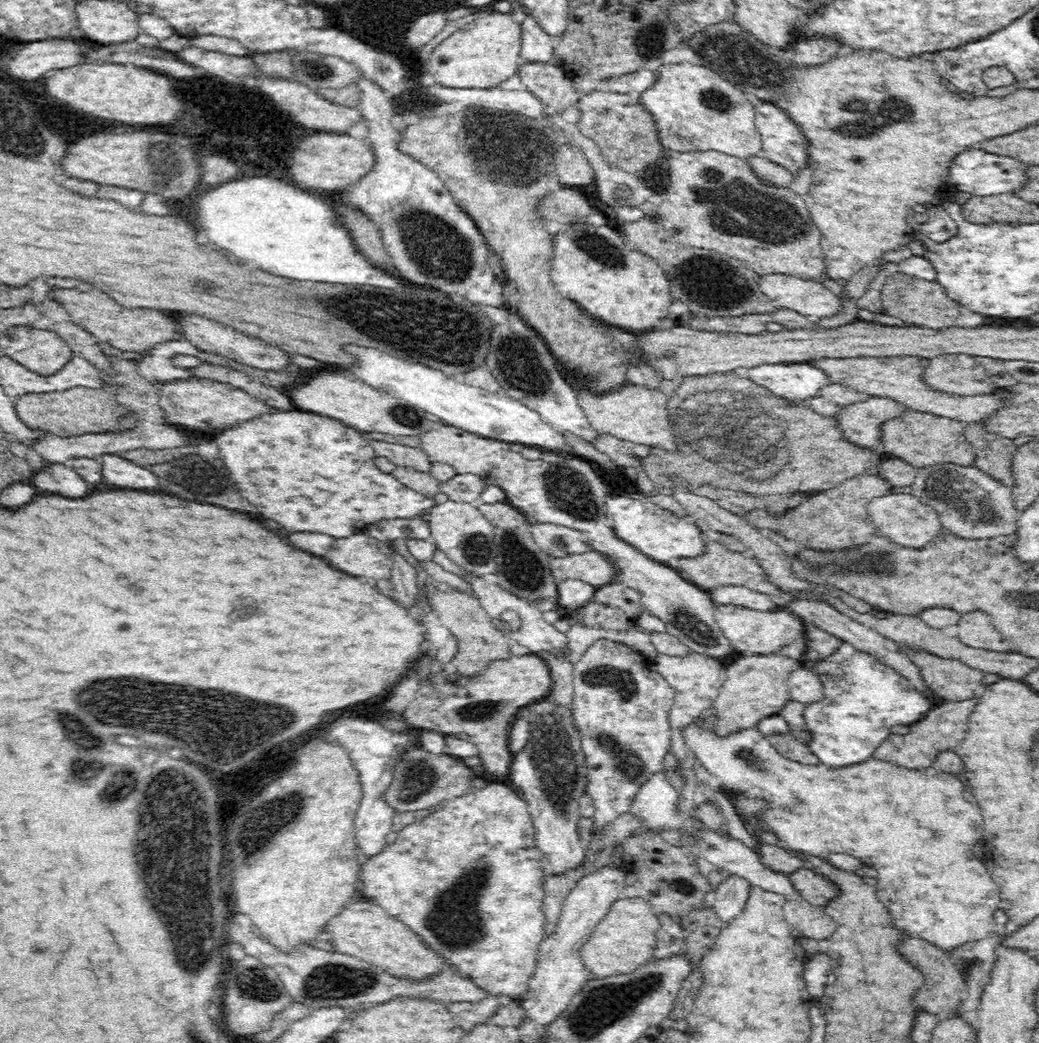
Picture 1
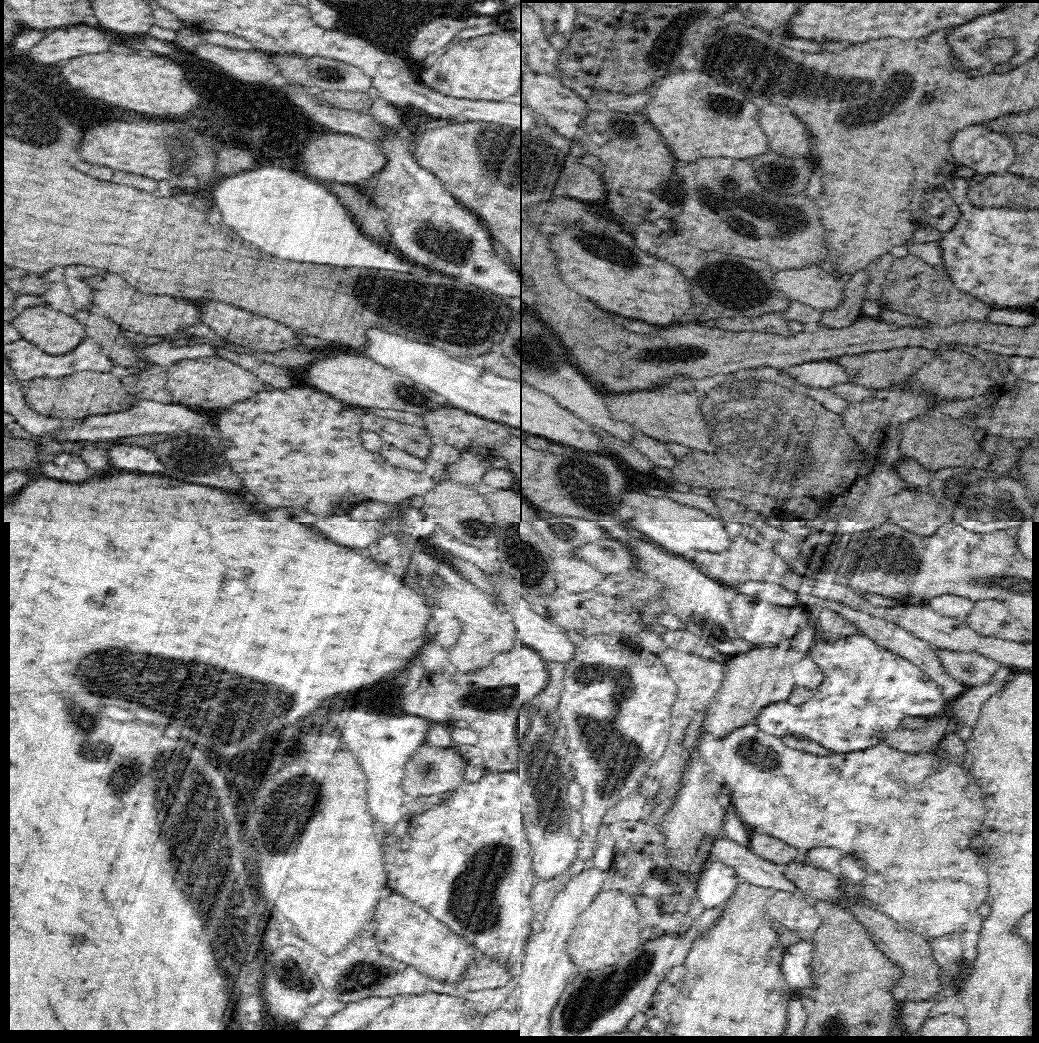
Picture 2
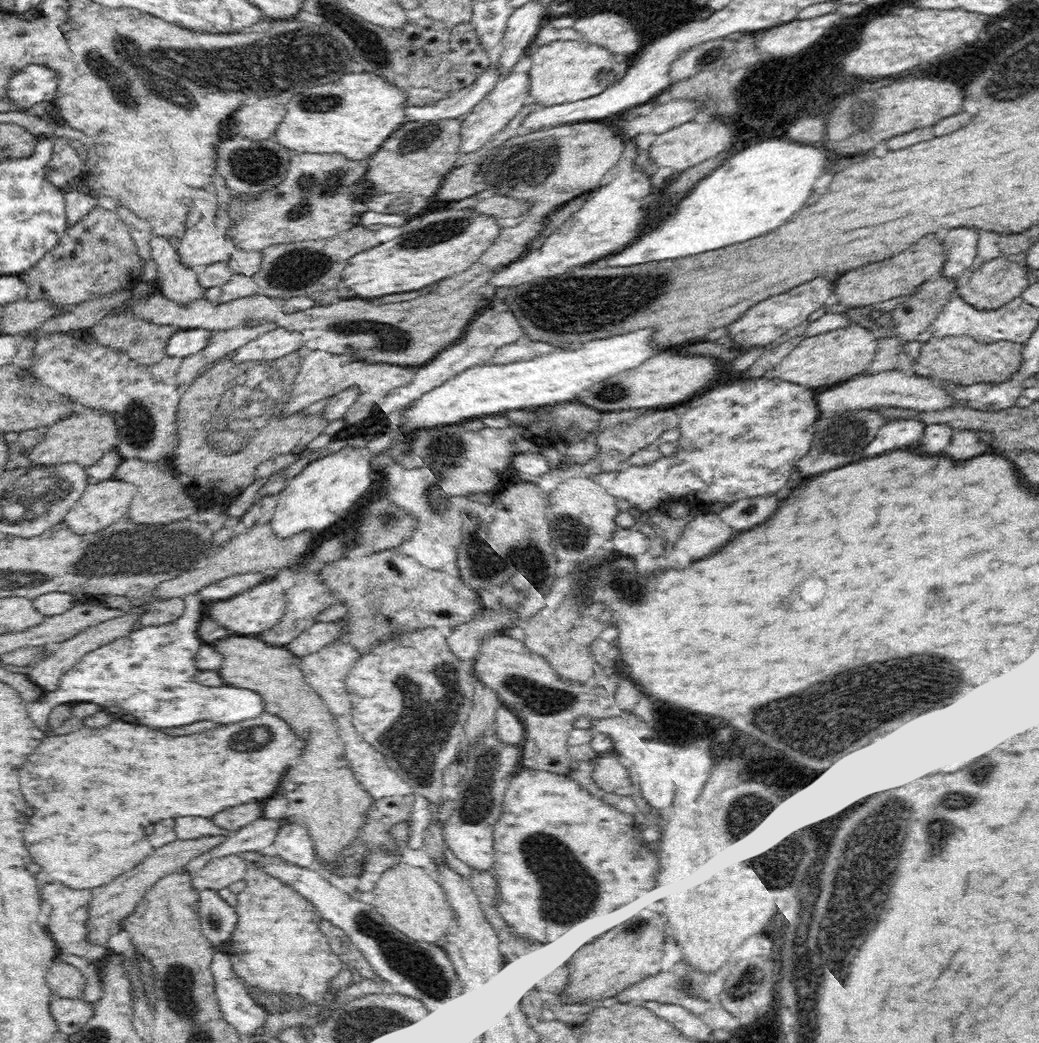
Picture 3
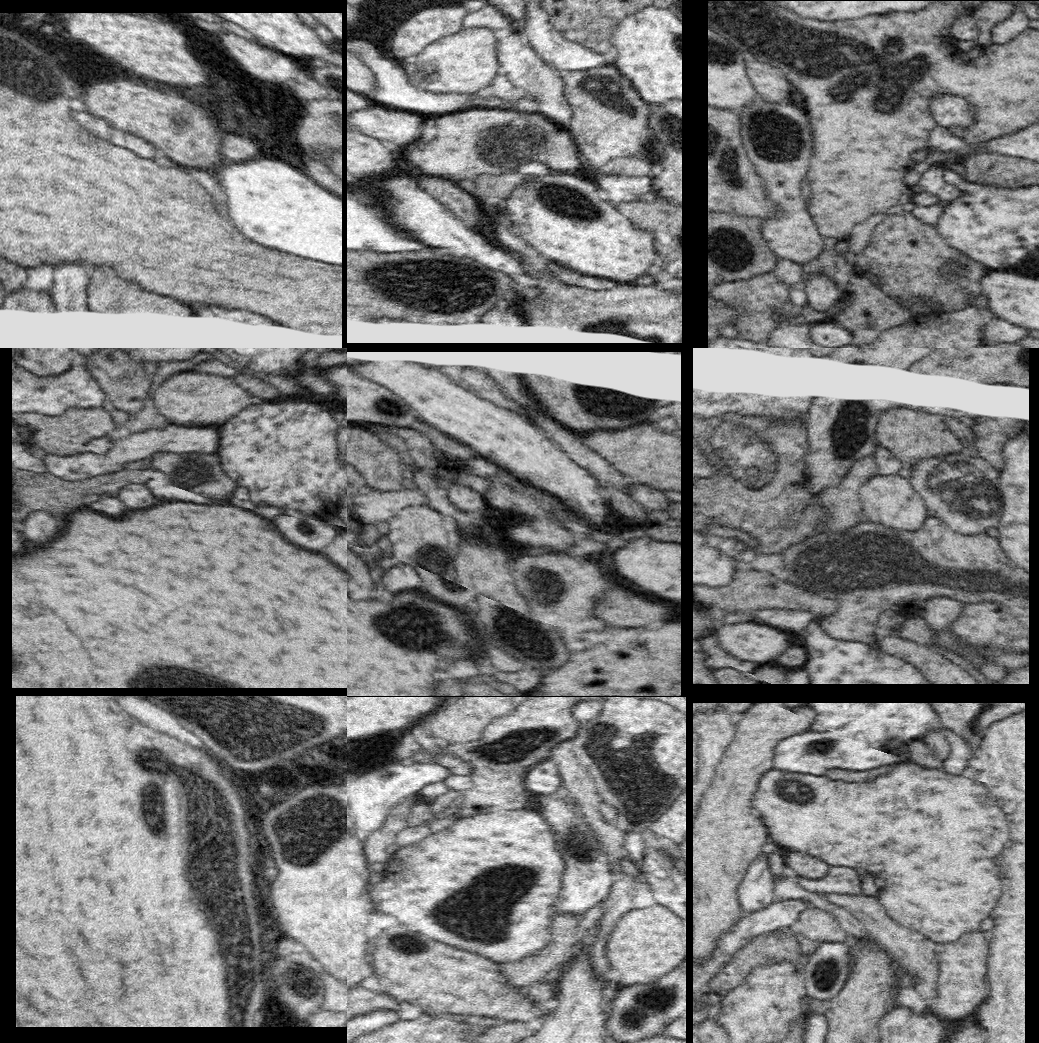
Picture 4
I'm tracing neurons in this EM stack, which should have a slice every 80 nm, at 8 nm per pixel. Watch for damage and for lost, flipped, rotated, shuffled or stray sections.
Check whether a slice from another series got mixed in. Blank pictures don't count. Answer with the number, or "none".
none

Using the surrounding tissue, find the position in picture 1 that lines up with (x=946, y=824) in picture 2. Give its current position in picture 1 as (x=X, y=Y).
(x=949, y=831)

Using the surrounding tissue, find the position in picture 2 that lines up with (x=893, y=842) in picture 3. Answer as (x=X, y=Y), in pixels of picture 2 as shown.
(x=168, y=799)

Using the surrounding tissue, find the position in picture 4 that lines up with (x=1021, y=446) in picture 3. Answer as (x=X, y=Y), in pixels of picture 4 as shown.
(x=48, y=501)

